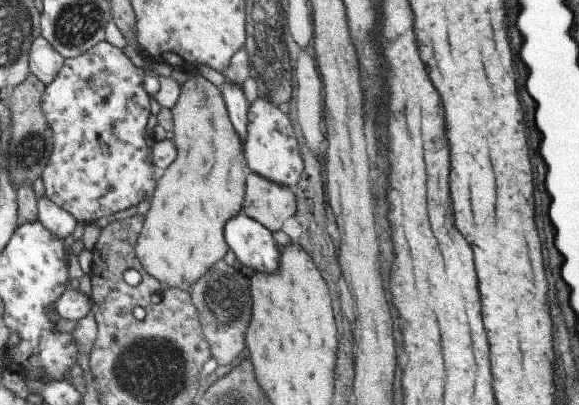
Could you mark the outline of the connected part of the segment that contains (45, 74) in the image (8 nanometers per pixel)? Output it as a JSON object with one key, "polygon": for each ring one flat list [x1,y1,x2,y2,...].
{"polygon":[[42,35,31,48,31,72,42,82,52,84,62,70,66,59]]}

